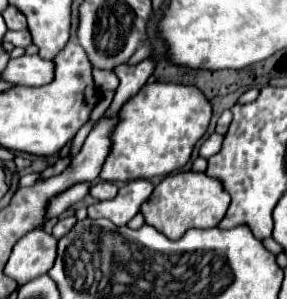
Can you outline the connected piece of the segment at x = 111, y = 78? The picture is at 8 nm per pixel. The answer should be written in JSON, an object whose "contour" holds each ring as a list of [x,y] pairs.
{"contour":[[[94,70],[94,82],[100,90],[110,90],[114,92],[118,88],[118,76],[114,72],[104,72],[104,70]]]}

